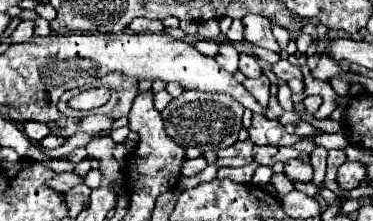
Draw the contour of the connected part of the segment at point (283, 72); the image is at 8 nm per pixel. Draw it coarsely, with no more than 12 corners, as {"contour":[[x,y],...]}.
{"contour":[[287,59],[273,65],[273,73],[283,79],[303,79],[301,67]]}

